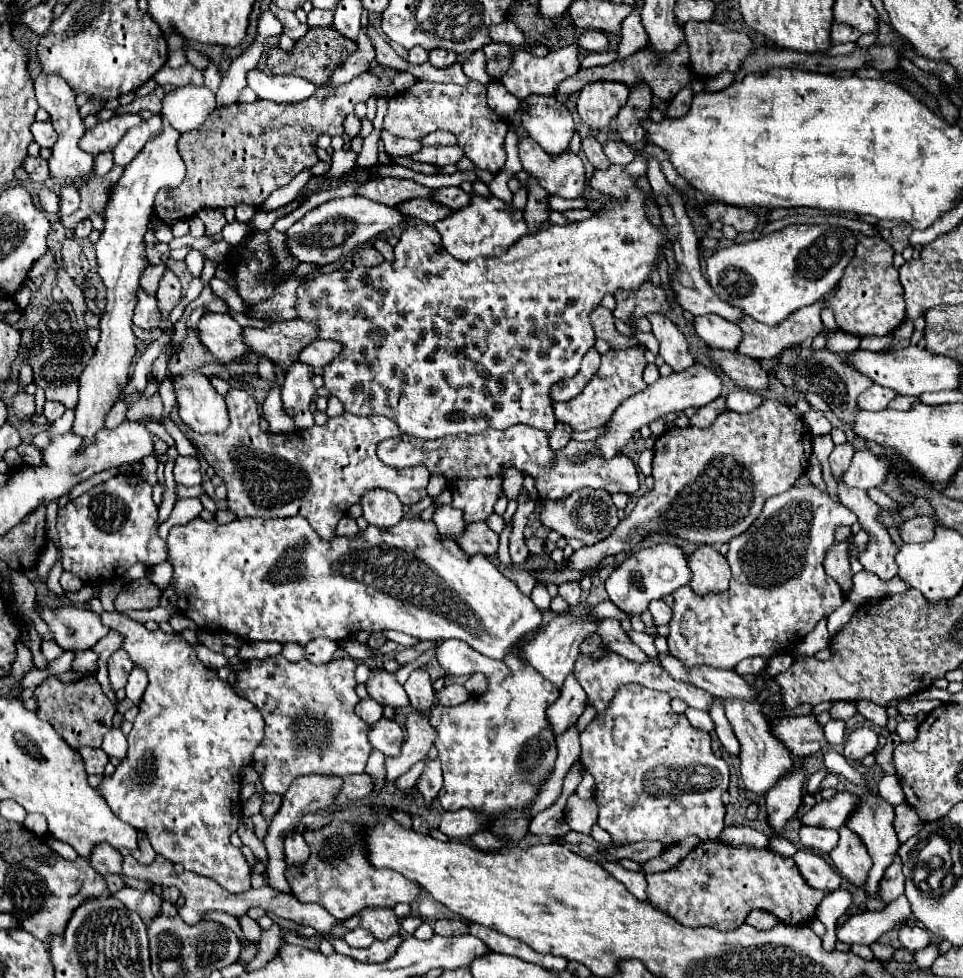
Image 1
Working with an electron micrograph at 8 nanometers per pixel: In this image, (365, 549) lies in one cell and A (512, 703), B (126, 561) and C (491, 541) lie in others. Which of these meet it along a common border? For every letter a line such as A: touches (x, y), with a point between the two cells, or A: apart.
A: touches (479, 651)
B: touches (166, 550)
C: touches (462, 549)

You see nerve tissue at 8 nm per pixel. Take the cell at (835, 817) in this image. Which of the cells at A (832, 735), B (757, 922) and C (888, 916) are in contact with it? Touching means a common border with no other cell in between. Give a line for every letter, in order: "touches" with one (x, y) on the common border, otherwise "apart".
A: apart
B: apart
C: apart

